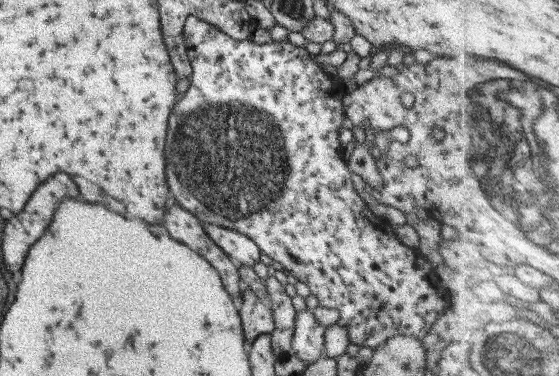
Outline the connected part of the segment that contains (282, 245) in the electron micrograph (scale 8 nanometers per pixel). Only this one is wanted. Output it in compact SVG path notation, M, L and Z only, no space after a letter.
M195 16L186 19L183 37L186 54L192 67L190 85L184 96L172 108L166 136L166 178L176 202L199 218L202 223L220 225L251 238L262 253L280 262L286 273L291 273L300 282L305 282L311 294L318 299L319 306L338 310L340 319L337 323L347 328L352 344L357 344L360 348L370 346L375 349L396 335L422 340L438 316L444 314L444 310L448 310L448 306L451 305L448 302L448 291L442 290L437 282L434 271L436 260L424 258L418 249L408 248L398 241L388 222L382 217L378 218L355 192L350 179L349 164L343 156L344 145L338 139L338 132L345 117L343 98L348 93L343 81L329 77L314 61L311 53L287 40L264 44L254 43L252 38L236 40Z

